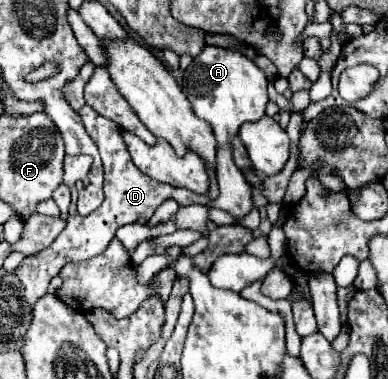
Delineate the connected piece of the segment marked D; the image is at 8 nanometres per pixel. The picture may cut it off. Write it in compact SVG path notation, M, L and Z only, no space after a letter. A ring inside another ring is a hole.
M88 104L80 108L80 118L84 122L84 128L88 132L88 136L92 138L92 142L98 146L100 156L102 156L102 166L104 166L104 204L94 210L90 216L80 216L76 210L76 198L74 198L74 186L70 186L70 180L64 180L64 184L70 188L72 192L72 204L70 204L70 218L66 228L60 232L60 236L42 252L24 258L20 270L18 270L18 280L24 286L24 298L30 304L30 308L34 308L36 300L40 296L48 294L48 284L50 278L56 276L60 272L60 268L66 262L80 262L80 260L88 260L92 256L98 256L106 250L108 242L114 238L114 232L124 226L124 224L132 224L138 218L150 218L154 214L154 210L164 202L164 200L176 200L178 206L190 206L190 204L210 204L212 200L216 200L216 192L218 192L218 184L214 178L214 168L204 162L206 172L210 176L210 190L206 194L196 194L192 190L186 188L176 188L172 184L162 184L162 182L154 182L150 180L144 172L140 172L134 162L130 160L130 154L126 150L126 144L120 136L120 128L114 126L112 120L100 116L98 112L94 112L94 108L90 108Z

